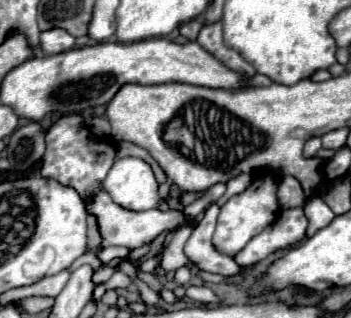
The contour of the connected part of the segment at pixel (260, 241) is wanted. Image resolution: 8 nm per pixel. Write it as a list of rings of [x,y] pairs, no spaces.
[[[302,207],[280,211],[278,219],[266,227],[260,235],[248,241],[248,245],[234,257],[240,267],[254,265],[268,257],[276,249],[284,249],[290,245],[296,245],[304,239],[308,220],[304,215]]]

